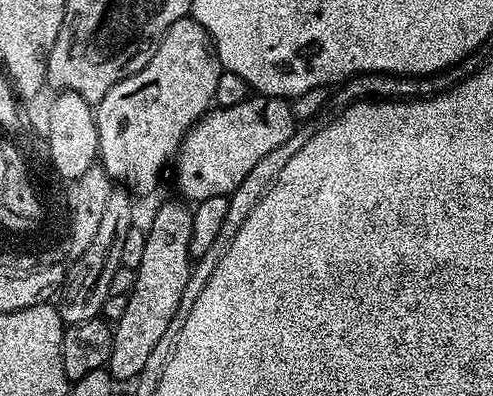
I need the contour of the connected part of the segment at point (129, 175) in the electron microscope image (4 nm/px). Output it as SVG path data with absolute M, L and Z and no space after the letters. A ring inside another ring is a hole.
M188 16L171 23L151 55L147 67L136 69L134 73L115 83L115 87L111 87L111 91L107 91L107 95L96 102L95 116L99 135L97 156L106 175L134 194L151 192L156 187L165 164L168 161L170 164L176 158L181 140L189 133L189 128L204 117L214 104L213 97L221 72L221 61L213 49L213 43L198 21Z

